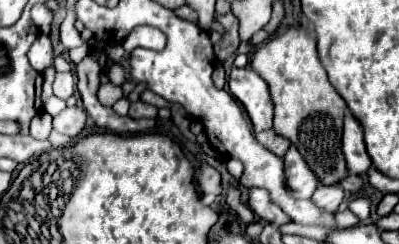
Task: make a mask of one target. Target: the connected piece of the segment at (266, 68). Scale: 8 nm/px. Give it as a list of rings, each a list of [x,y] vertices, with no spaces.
[[[291,26],[283,34],[263,42],[251,56],[253,70],[269,84],[275,106],[273,128],[287,136],[303,154],[307,164],[319,176],[321,184],[337,184],[345,172],[345,158],[341,152],[343,120],[347,114],[345,100],[333,90],[327,72],[319,60],[317,42],[301,26]]]

